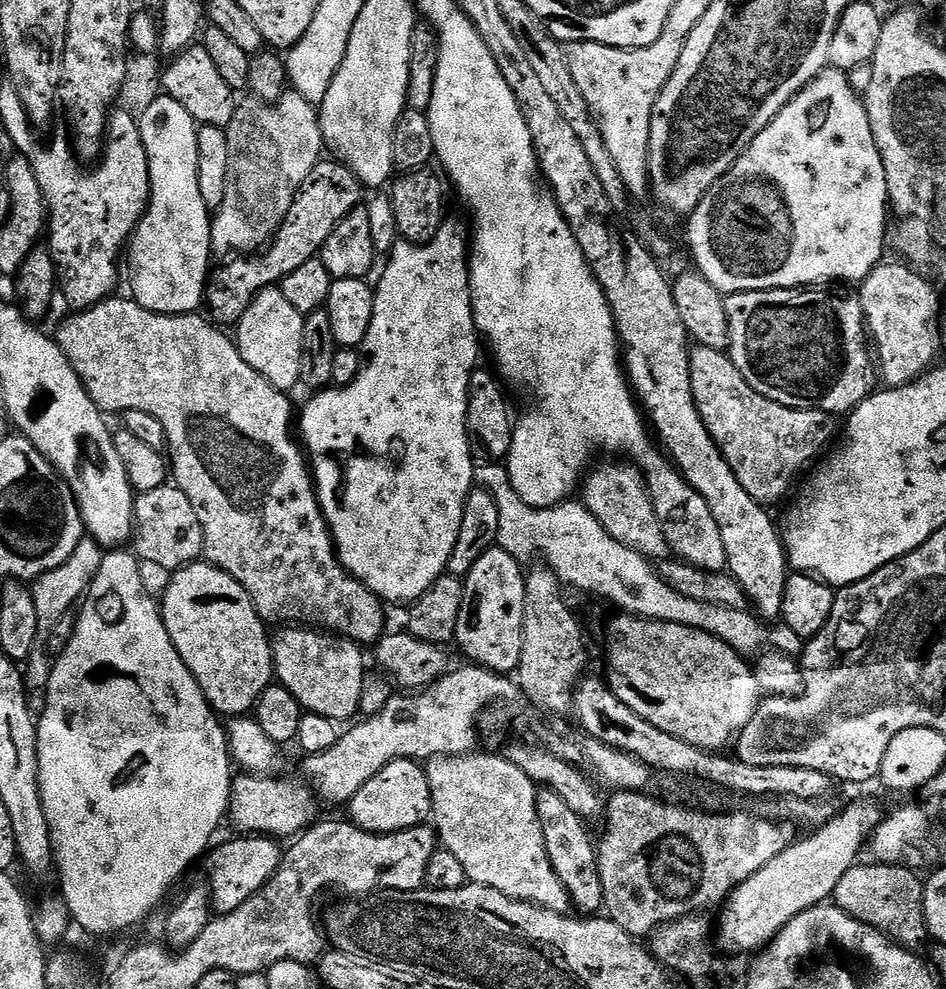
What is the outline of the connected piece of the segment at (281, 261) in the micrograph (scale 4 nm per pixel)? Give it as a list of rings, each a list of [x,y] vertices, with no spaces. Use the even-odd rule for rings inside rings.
[[[332,158],[316,164],[310,178],[306,178],[306,182],[300,187],[300,194],[294,198],[284,224],[278,229],[271,243],[267,245],[268,256],[252,254],[247,258],[229,259],[225,263],[229,264],[217,276],[215,273],[211,277],[206,291],[206,304],[207,307],[212,307],[213,314],[211,315],[221,325],[239,324],[240,319],[251,306],[252,299],[261,290],[279,285],[287,276],[294,274],[298,266],[317,259],[321,255],[330,234],[334,234],[336,227],[355,208],[361,207],[360,192],[362,193],[360,180],[343,164]]]

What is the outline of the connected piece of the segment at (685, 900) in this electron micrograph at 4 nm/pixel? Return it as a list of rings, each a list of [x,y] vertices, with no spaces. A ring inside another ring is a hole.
[[[616,790],[611,795],[607,801],[606,823],[608,822],[608,829],[604,832],[604,844],[602,840],[598,848],[598,859],[604,878],[604,908],[607,915],[614,922],[618,922],[618,926],[622,926],[622,930],[626,930],[637,938],[651,937],[657,928],[668,924],[671,920],[703,913],[708,910],[704,908],[710,907],[711,904],[719,905],[731,896],[732,889],[737,888],[742,882],[746,882],[746,878],[750,878],[758,870],[762,870],[762,866],[766,866],[766,862],[778,858],[778,854],[782,854],[782,850],[786,850],[794,842],[793,825],[788,822],[775,824],[774,821],[767,820],[764,816],[751,816],[748,812],[699,812],[696,808],[683,808],[680,804],[667,804],[664,800],[655,800],[652,796],[644,796],[648,794],[643,791]]]

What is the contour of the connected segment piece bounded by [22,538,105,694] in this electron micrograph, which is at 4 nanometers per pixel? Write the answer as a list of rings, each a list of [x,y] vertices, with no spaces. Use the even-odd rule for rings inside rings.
[[[85,538],[74,546],[74,554],[62,562],[54,570],[42,574],[31,585],[32,596],[35,609],[38,612],[38,632],[34,638],[34,646],[28,659],[23,663],[22,675],[24,677],[24,687],[29,693],[43,694],[48,690],[50,674],[52,673],[53,657],[48,657],[48,643],[52,640],[52,631],[60,624],[60,619],[68,611],[77,607],[78,601],[87,593],[92,585],[92,579],[98,574],[98,570],[104,561],[105,549],[101,548],[97,540]]]

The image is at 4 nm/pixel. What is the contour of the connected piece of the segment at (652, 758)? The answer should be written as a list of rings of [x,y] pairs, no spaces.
[[[592,674],[585,675],[576,685],[574,714],[580,718],[580,724],[587,735],[611,748],[622,750],[638,758],[647,768],[664,772],[673,772],[676,776],[697,776],[700,780],[709,780],[732,792],[742,792],[746,796],[776,796],[793,800],[824,800],[827,792],[834,787],[832,777],[809,768],[791,768],[790,766],[746,766],[738,758],[721,754],[716,750],[690,746],[658,726],[650,726],[646,718],[638,718],[626,702],[619,700],[608,686],[607,679],[600,680]]]

